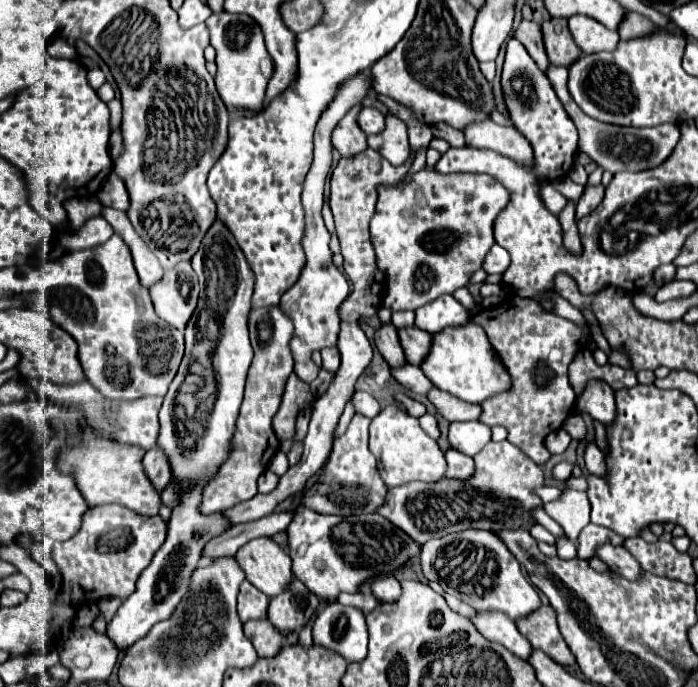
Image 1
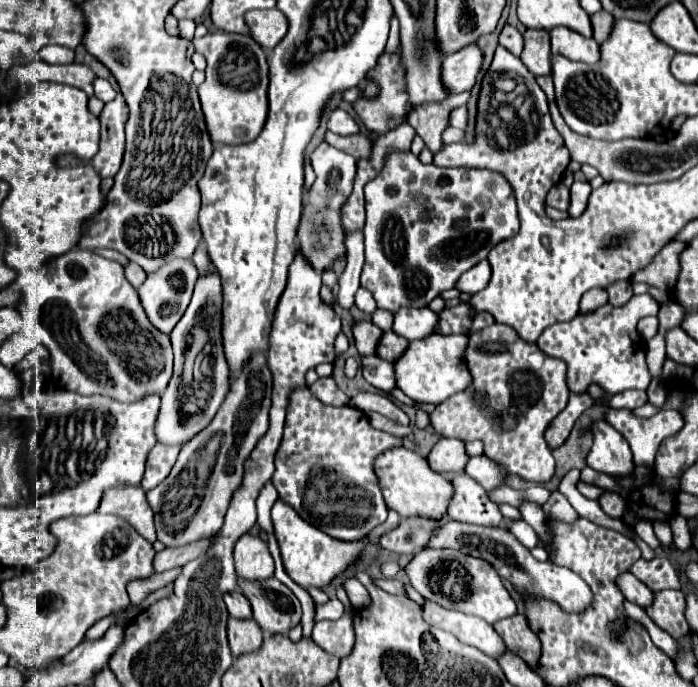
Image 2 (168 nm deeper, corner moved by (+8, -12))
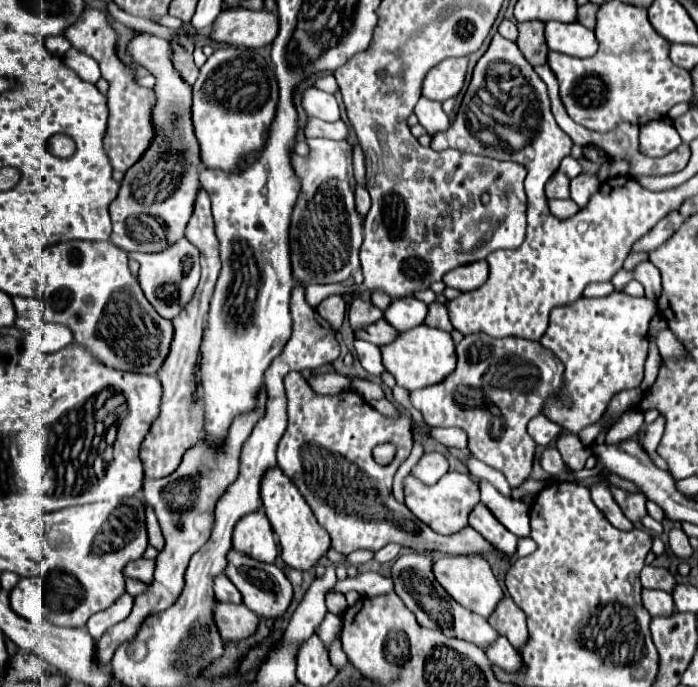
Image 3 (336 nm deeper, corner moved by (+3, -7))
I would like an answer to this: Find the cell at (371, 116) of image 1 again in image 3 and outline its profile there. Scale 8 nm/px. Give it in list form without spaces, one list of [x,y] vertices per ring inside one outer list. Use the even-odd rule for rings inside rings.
[[[311,87],[303,93],[303,107],[309,117],[317,117],[323,121],[339,121],[339,103],[335,95],[325,93],[317,87]]]

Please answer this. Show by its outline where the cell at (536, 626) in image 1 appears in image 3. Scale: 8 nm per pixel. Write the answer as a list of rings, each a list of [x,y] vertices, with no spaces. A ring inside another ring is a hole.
[[[509,595],[497,605],[497,611],[489,617],[489,625],[509,639],[515,649],[521,649],[529,641],[525,613],[509,599]]]

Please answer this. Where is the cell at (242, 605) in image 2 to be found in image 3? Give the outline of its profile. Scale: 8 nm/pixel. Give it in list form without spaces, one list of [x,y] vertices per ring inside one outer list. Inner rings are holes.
[[[227,575],[215,577],[215,597],[217,597],[217,601],[225,601],[225,603],[235,603],[235,605],[243,603],[241,593],[237,591],[237,587],[233,587],[233,583]]]

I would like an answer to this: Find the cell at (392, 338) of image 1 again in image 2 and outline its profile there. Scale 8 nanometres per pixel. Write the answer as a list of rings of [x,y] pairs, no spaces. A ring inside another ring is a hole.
[[[358,320],[352,324],[352,332],[354,332],[354,342],[360,356],[376,354],[376,344],[382,336],[382,330],[376,324],[372,324],[370,320]]]

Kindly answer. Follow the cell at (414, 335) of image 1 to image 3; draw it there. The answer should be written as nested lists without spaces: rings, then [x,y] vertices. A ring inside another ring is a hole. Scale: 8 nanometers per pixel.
[[[381,319],[381,321],[369,325],[369,327],[363,329],[363,331],[355,331],[355,337],[357,337],[357,339],[369,341],[369,343],[379,345],[379,347],[389,345],[391,339],[395,339],[397,335],[399,335],[399,333],[397,333],[389,323],[385,323],[385,319]]]

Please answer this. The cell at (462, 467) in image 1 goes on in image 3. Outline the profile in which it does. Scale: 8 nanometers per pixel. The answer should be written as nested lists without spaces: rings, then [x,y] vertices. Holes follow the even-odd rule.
[[[477,503],[477,507],[473,507],[473,513],[469,513],[469,525],[473,529],[477,529],[499,551],[507,553],[509,559],[515,559],[513,555],[515,555],[515,549],[517,549],[517,537],[513,533],[509,533],[495,519],[495,515],[489,511],[489,507],[485,507],[483,503]]]

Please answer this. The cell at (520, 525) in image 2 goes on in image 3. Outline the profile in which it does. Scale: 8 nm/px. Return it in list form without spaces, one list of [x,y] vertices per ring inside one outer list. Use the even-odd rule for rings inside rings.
[[[481,481],[481,501],[517,537],[529,537],[529,507],[523,501],[503,497],[491,483]]]

